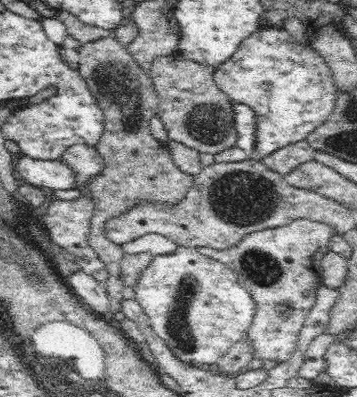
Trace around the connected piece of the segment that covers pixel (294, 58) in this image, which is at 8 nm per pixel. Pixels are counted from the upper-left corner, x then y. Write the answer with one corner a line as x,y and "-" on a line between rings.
261,24
257,31
241,39
227,61
216,67
214,80
234,103
246,103
255,112
258,120
257,141
252,159
259,160
281,146
305,140
311,131
327,121
335,107
337,91
330,67
311,44
301,45
285,28
264,28

